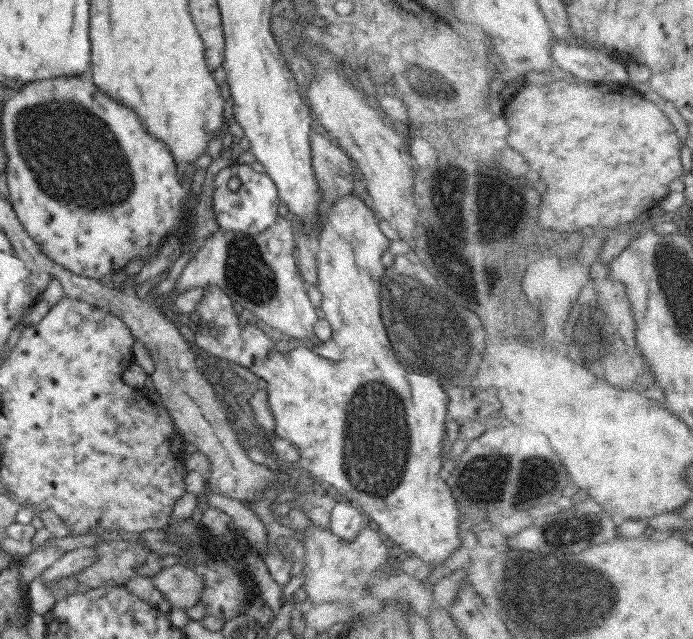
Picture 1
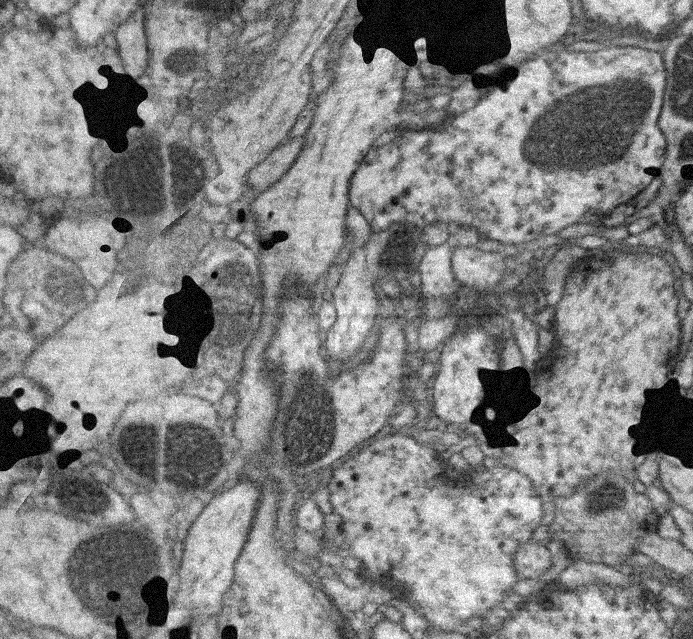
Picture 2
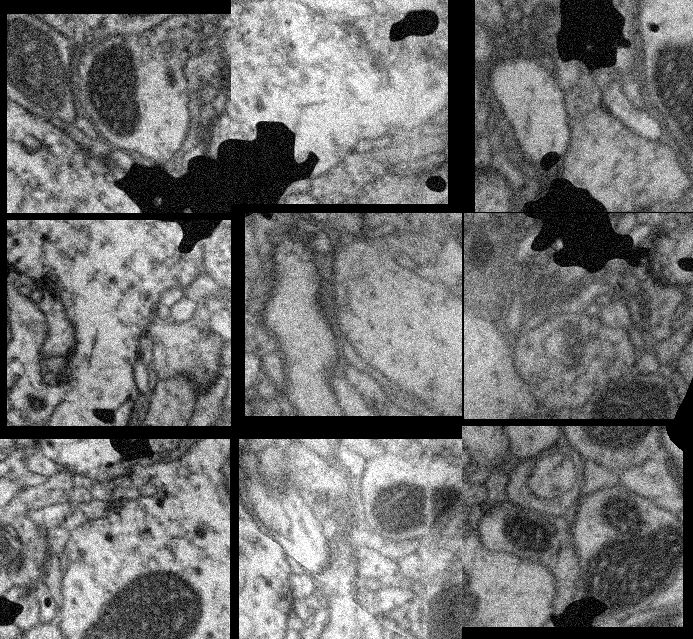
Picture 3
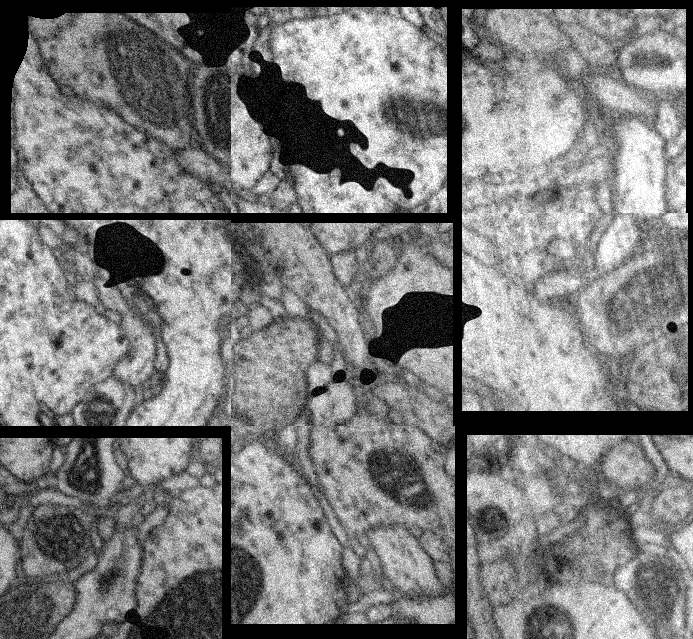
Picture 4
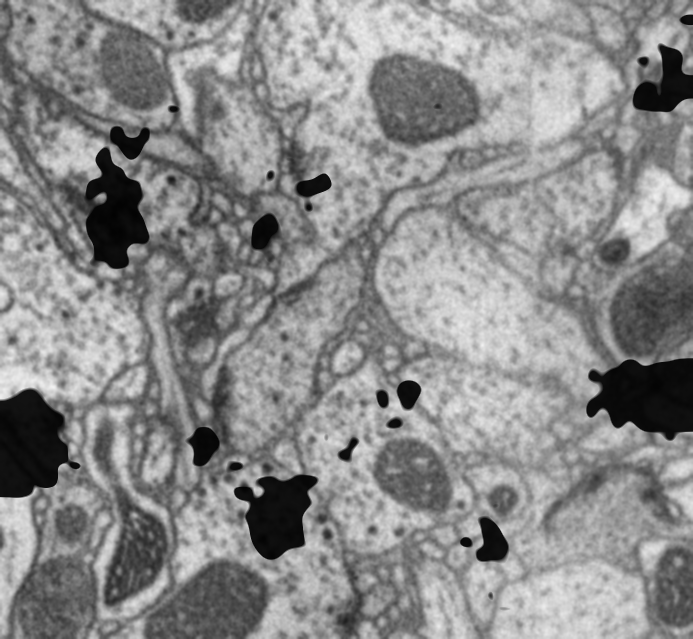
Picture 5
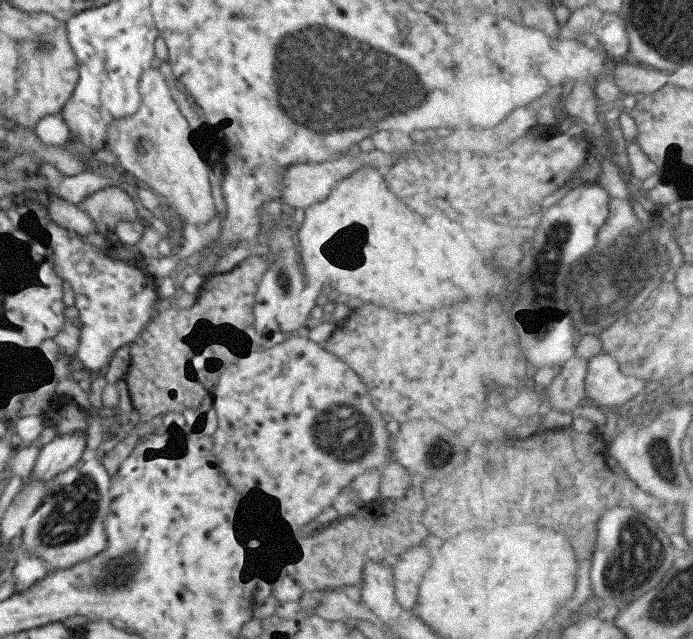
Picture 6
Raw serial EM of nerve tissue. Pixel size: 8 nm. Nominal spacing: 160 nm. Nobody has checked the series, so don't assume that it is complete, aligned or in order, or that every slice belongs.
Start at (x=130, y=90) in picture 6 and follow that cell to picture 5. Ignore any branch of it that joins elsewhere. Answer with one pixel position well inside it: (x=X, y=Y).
(x=224, y=55)

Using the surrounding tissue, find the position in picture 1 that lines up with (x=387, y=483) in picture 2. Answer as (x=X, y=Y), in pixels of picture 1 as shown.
(x=285, y=506)

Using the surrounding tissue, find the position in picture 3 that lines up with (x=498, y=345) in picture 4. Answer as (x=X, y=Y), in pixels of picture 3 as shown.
(x=414, y=335)

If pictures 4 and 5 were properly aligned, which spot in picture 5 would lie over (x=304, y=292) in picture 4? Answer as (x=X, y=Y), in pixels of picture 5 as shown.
(x=318, y=275)

